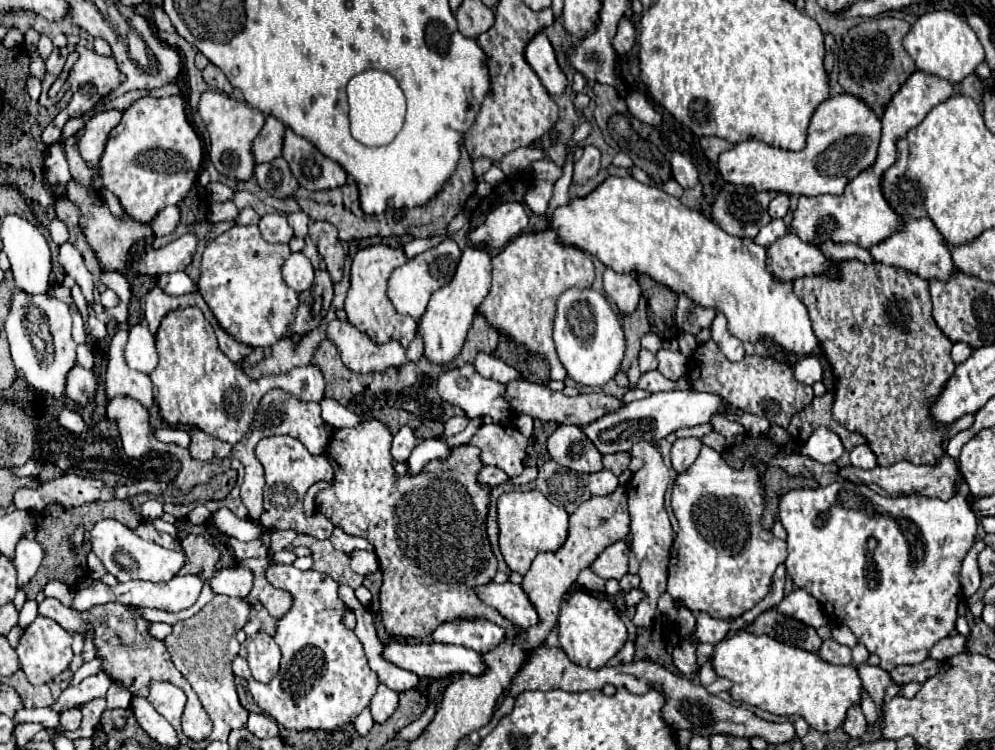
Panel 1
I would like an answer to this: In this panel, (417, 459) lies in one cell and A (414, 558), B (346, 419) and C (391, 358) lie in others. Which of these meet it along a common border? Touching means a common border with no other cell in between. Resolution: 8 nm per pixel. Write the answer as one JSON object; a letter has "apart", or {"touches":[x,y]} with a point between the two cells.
{"A":{"touches":[428,462]},"B":"apart","C":"apart"}

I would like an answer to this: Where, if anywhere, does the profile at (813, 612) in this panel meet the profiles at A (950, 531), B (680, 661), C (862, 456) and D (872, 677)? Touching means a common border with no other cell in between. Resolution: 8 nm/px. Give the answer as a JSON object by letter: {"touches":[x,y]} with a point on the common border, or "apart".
{"A":{"touches":[817,600]},"B":"apart","C":"apart","D":"apart"}

